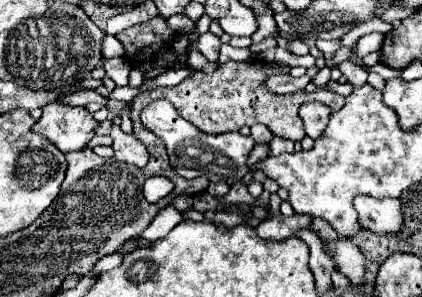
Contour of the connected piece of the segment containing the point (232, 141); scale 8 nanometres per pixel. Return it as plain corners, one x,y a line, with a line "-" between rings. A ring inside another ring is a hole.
165,99
149,103
141,111
141,123
165,141
171,167
179,177
195,179
195,177
203,175
209,181
225,179
227,185
235,185
249,171
247,169
247,159
249,159
249,153
255,145
255,141
251,137
243,137
241,133
223,133
223,135
201,133
197,127
193,127
189,121
185,121
177,113
177,109

